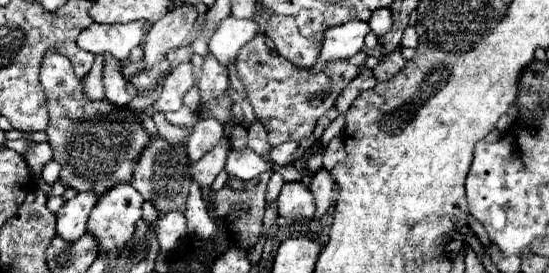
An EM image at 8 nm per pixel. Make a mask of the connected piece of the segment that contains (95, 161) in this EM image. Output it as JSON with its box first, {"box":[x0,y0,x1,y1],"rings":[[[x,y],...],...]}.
{"box":[40,51,150,195],"rings":[[[56,51],[46,53],[40,73],[50,109],[50,127],[46,133],[48,143],[54,149],[54,161],[62,165],[60,179],[76,191],[94,191],[96,195],[102,195],[118,183],[130,181],[132,163],[150,139],[142,127],[142,113],[134,113],[128,107],[116,107],[106,99],[84,101],[82,79],[74,75],[70,61]]]}

